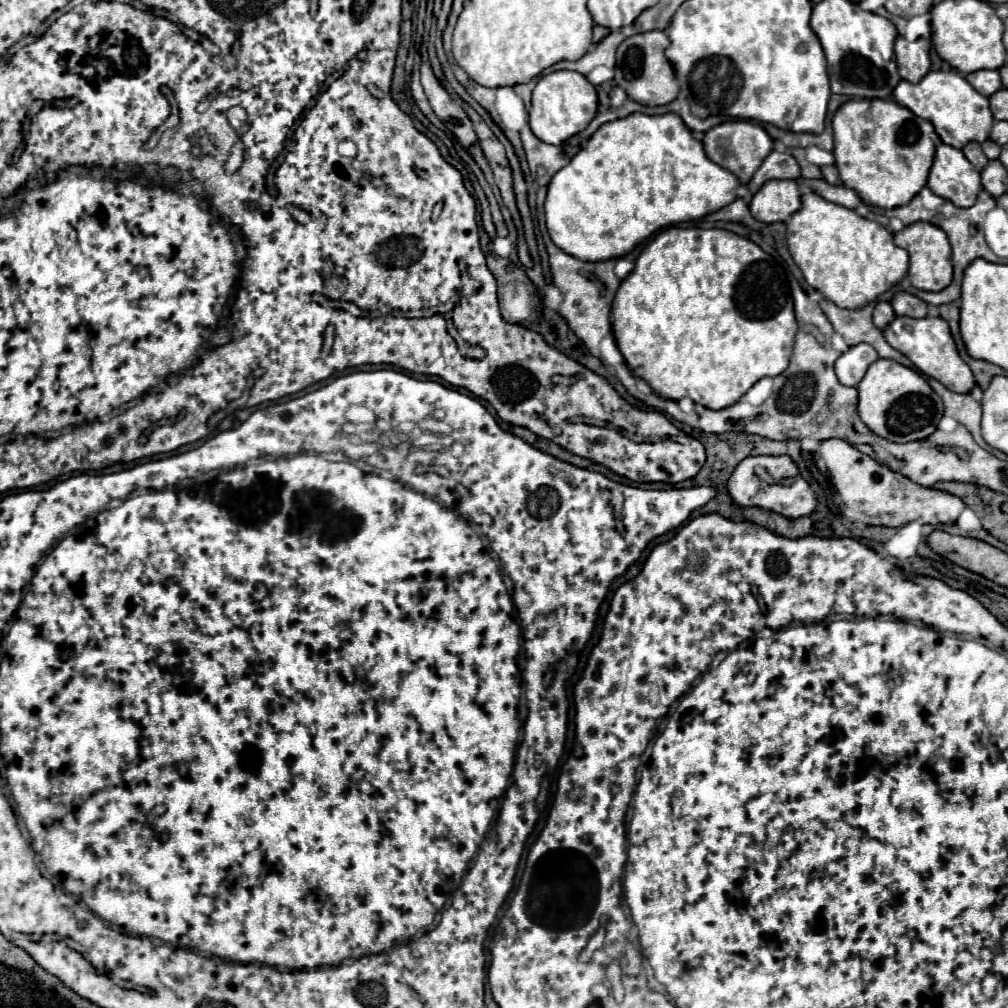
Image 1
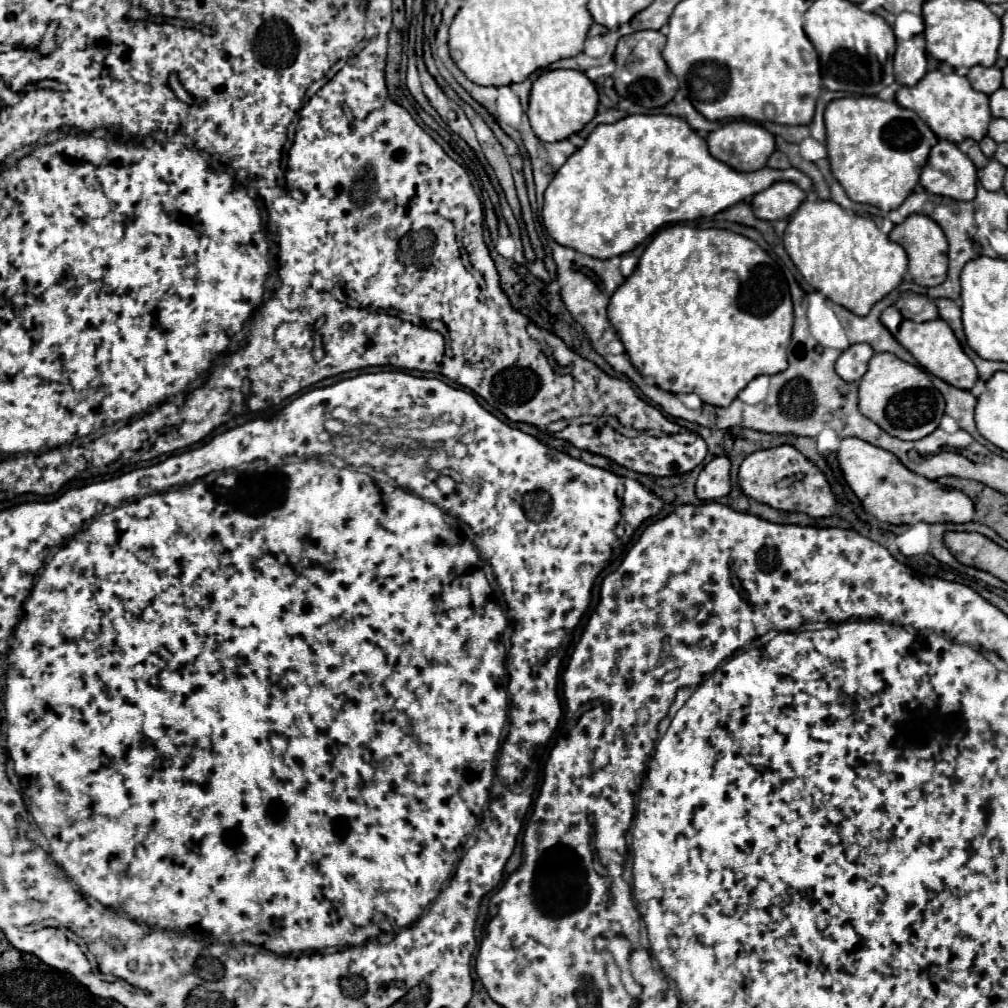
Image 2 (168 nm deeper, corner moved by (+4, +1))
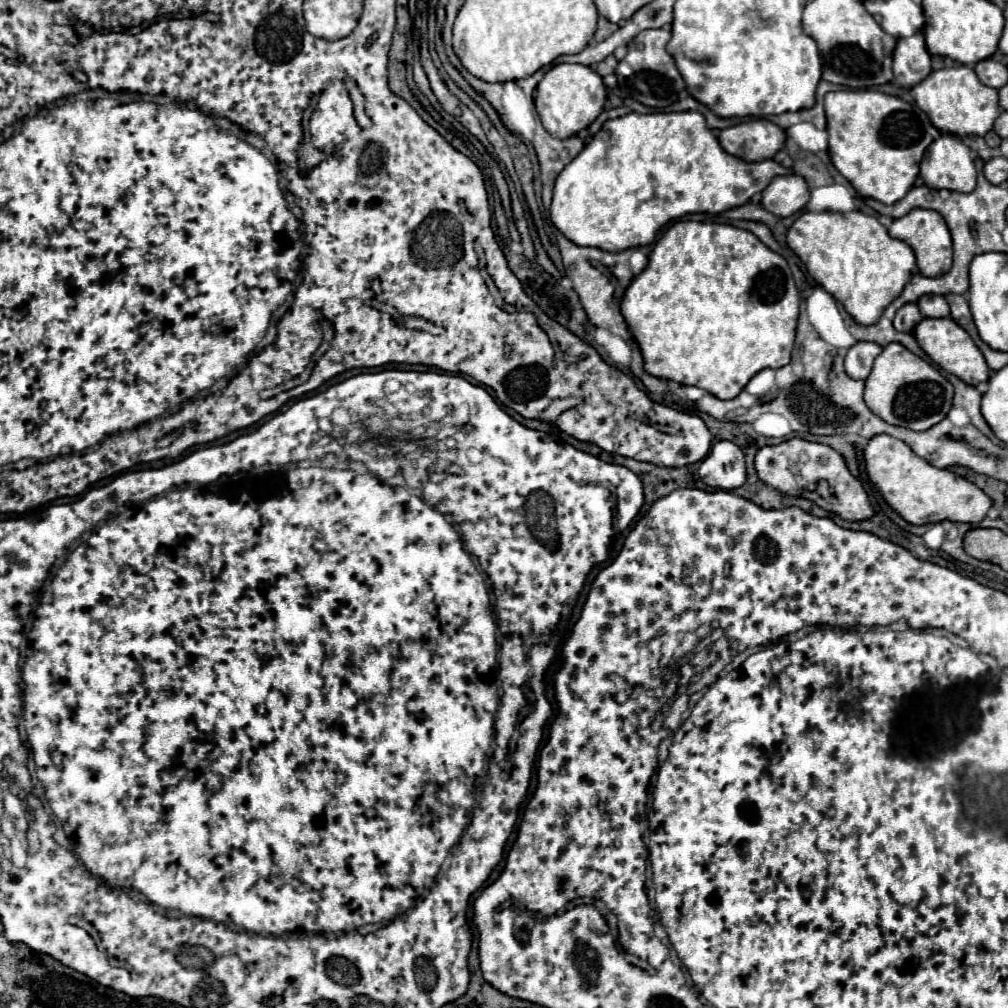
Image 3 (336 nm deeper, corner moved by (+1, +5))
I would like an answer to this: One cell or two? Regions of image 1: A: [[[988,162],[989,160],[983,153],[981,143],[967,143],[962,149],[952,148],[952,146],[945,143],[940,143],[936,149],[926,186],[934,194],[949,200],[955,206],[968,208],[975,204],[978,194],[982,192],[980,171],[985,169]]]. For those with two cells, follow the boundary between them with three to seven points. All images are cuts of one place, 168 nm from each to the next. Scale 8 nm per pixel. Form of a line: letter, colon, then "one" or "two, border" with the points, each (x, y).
A: two, border (962, 149), (961, 151), (965, 157), (979, 171)

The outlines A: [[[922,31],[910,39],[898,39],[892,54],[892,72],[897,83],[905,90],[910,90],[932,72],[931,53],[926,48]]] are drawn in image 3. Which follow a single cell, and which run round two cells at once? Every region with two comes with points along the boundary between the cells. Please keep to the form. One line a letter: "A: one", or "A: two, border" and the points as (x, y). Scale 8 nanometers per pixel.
A: one

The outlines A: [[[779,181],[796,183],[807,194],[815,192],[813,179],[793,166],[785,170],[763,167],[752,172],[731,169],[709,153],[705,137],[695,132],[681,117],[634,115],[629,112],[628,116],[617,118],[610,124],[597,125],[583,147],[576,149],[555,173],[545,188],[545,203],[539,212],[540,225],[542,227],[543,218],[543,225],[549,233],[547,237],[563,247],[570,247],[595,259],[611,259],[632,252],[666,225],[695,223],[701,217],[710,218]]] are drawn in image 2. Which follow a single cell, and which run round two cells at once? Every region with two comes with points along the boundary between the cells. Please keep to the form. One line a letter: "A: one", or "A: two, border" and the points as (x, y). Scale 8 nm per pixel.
A: one

